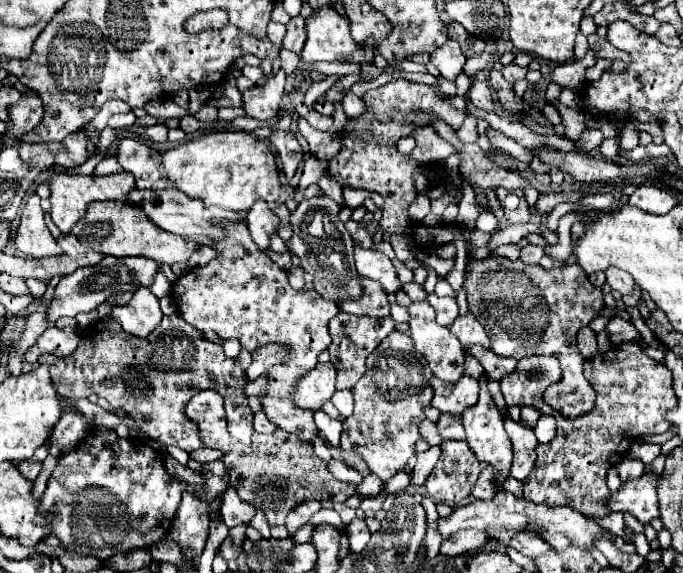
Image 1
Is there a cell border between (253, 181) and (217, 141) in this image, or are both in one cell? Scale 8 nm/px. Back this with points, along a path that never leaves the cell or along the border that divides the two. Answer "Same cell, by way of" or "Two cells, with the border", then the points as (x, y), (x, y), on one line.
Same cell, by way of (233, 167)

